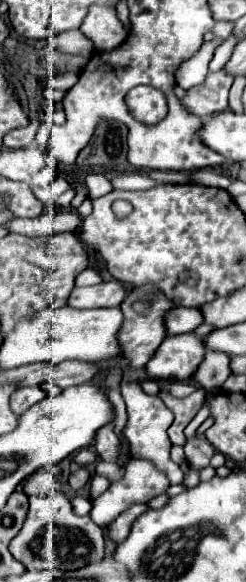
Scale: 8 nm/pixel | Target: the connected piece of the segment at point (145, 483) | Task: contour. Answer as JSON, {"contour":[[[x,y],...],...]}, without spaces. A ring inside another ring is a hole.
{"contour":[[[130,460],[125,474],[98,498],[92,501],[90,517],[100,527],[107,527],[116,515],[134,503],[148,503],[170,487],[162,471],[156,471],[148,461]]]}

